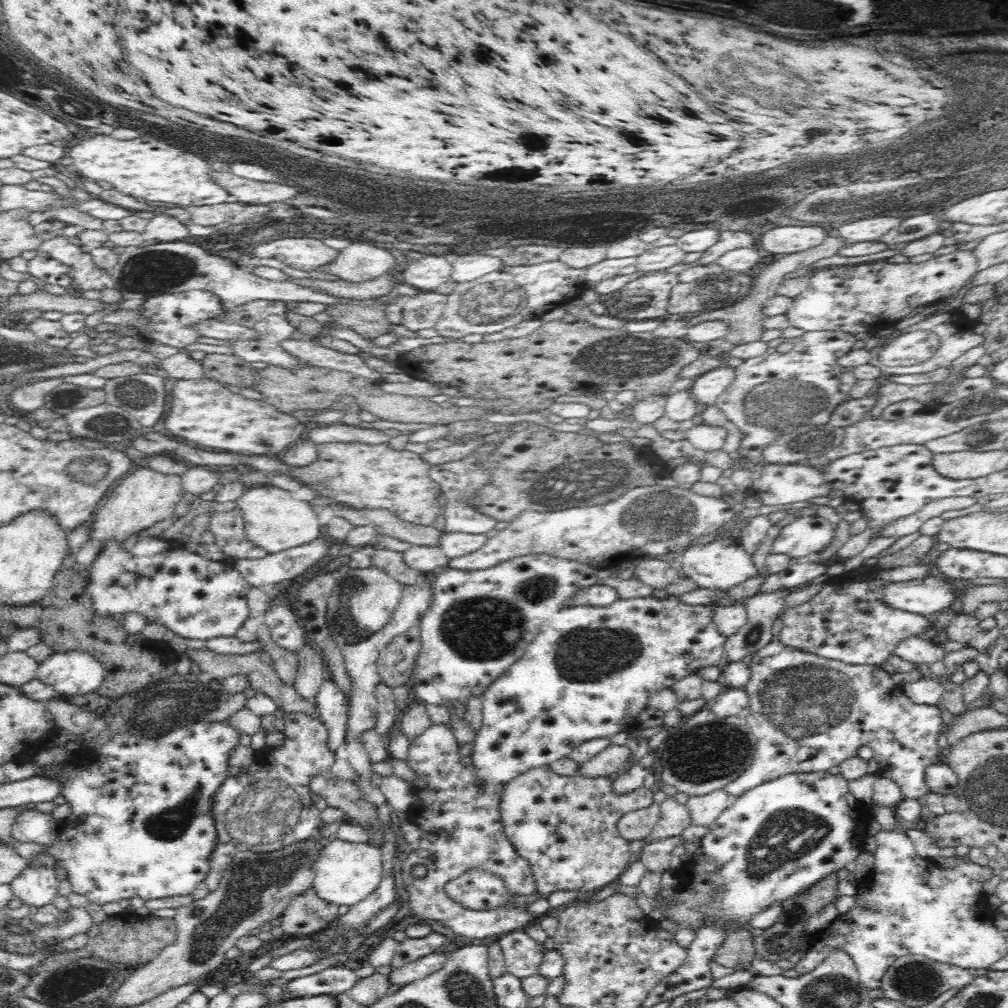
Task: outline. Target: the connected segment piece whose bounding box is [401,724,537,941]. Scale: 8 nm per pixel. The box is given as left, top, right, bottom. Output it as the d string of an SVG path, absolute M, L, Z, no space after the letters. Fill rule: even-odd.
M430 726L409 746L407 763L416 778L410 785L414 802L403 818L415 824L421 834L401 868L410 914L422 922L436 920L460 936L482 938L478 941L491 941L505 933L524 930L524 926L526 928L526 924L536 917L527 911L527 906L537 886L530 864L518 855L505 835L499 811L504 787L477 786L480 780L478 768L462 766L459 743L447 726ZM416 865L426 867L425 877L412 876L412 868ZM471 868L482 868L500 875L504 885L514 891L514 896L529 896L526 906L516 907L514 896L506 906L494 910L474 911L454 902L447 895L445 884Z

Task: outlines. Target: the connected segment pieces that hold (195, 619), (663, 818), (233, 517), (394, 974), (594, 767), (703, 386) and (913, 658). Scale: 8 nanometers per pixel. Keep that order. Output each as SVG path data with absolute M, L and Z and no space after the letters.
M133 535L126 541L110 540L101 546L100 554L92 562L86 581L86 593L92 599L92 607L98 615L106 615L122 620L126 614L134 612L146 617L146 622L160 622L169 630L169 635L178 634L182 638L208 640L219 636L234 636L249 617L247 592L251 584L231 563L208 560L195 552L182 548L168 548L166 541Z
M667 797L660 805L660 818L652 832L647 836L647 844L681 836L682 831L691 824L690 811L685 804L680 804L674 797Z
M238 507L226 512L214 512L208 525L216 538L215 544L222 548L228 560L257 559L267 555L263 548L246 538L245 520Z
M434 952L432 954L423 956L411 963L403 964L397 969L392 969L388 975L390 984L396 984L400 987L405 986L408 982L424 978L430 973L436 972L443 966L449 956L440 956L441 953Z
M611 745L602 753L580 765L583 778L608 777L628 764L631 751L628 746Z
M719 366L712 372L696 378L696 382L692 382L690 392L694 396L693 399L701 407L705 407L712 405L718 396L721 396L728 389L732 380L734 380L734 367Z
M912 635L902 639L892 654L899 656L910 663L928 664L930 666L938 660L943 660L946 656L943 646L940 646L935 640L920 635Z

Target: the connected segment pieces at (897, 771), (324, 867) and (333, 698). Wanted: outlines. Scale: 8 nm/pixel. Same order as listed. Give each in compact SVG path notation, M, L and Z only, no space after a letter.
M774 637L766 646L763 646L758 652L755 652L747 661L751 675L744 689L749 696L750 714L745 718L745 721L749 725L752 734L754 734L757 744L755 746L754 759L750 767L746 768L746 771L737 780L734 780L734 783L728 784L722 790L726 790L731 796L738 798L742 796L742 794L746 794L746 792L752 790L752 788L770 782L770 780L776 780L780 778L780 776L791 773L825 772L834 766L839 766L846 760L855 758L860 747L868 746L874 751L874 759L876 759L876 762L886 771L886 776L883 778L892 780L898 784L903 799L917 800L920 797L925 797L925 795L930 792L925 782L926 768L942 760L944 753L937 744L944 724L942 724L940 709L938 709L936 705L926 706L924 704L915 704L914 701L911 701L905 695L905 692L902 691L902 686L894 684L890 675L879 666L842 664L842 661L839 660L824 660L821 656L814 656L814 654L804 652L803 650L787 647L783 645L777 637Z
M340 839L331 840L326 843L314 867L315 879L311 887L316 894L325 901L349 907L369 897L383 878L381 850L369 842L356 844Z
M324 680L315 701L320 720L328 730L328 749L336 753L340 746L346 745L349 700L334 681Z

